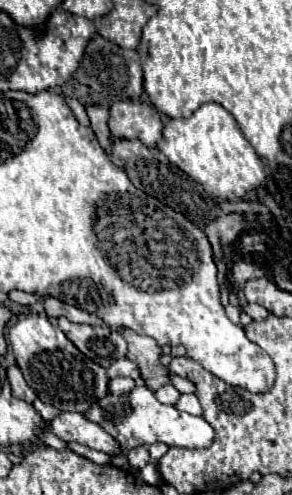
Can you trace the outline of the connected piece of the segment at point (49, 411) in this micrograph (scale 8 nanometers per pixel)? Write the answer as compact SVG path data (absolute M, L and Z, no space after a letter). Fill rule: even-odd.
M36 400L36 402L34 402L34 408L36 408L36 412L38 412L46 422L50 422L50 420L58 414L58 410L56 410L54 406L48 406L48 404L40 402L40 400Z

